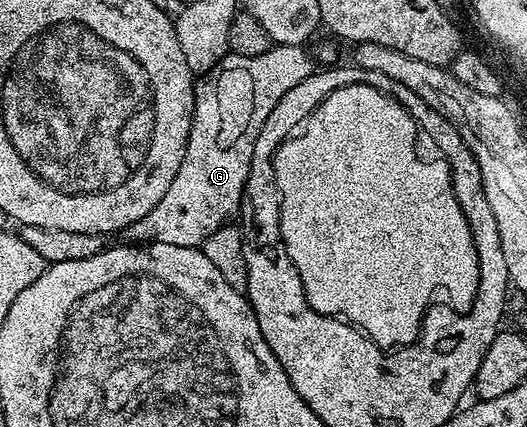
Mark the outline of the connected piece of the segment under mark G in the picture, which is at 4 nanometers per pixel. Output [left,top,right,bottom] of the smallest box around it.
[126,44,314,248]

